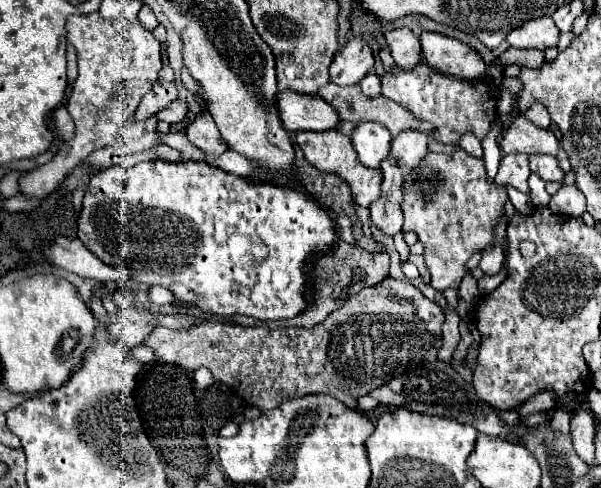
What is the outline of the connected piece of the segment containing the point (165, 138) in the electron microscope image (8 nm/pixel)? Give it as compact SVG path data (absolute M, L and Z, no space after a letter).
M176 131L156 133L156 139L158 139L158 143L162 143L162 145L168 145L168 147L174 147L174 149L182 151L182 153L184 153L184 161L188 161L188 159L204 161L204 157L200 157L200 151L192 149L192 145L186 141L186 137L184 137L182 133L176 133Z

